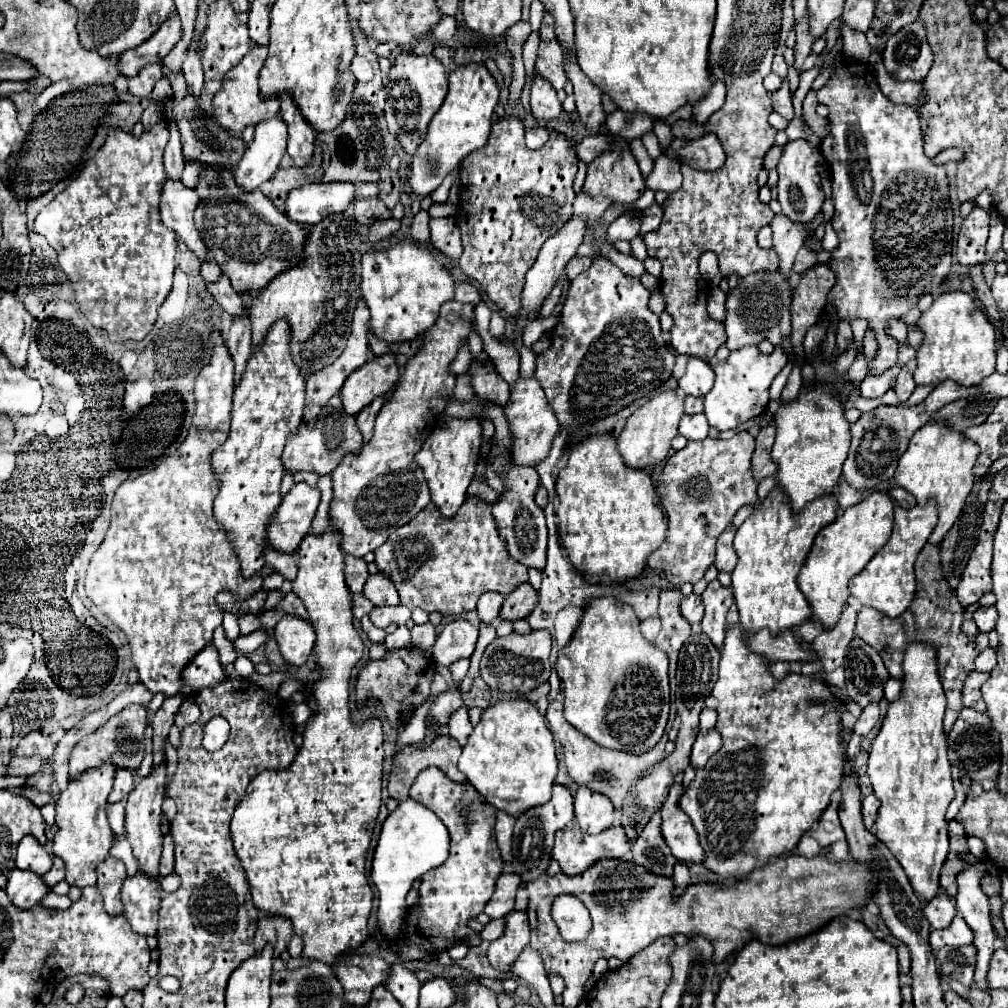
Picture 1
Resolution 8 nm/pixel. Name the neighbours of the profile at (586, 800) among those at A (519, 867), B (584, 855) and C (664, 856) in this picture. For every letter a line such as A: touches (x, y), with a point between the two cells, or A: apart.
A: touches (573, 804)
B: touches (588, 833)
C: apart

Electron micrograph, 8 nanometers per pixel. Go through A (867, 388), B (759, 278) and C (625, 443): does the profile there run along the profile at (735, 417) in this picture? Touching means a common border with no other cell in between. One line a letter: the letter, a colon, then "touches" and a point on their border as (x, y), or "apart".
A: apart
B: touches (744, 346)
C: apart

